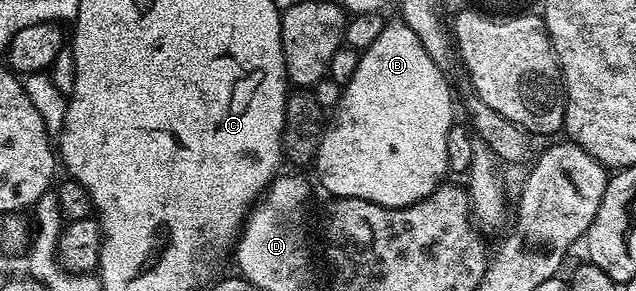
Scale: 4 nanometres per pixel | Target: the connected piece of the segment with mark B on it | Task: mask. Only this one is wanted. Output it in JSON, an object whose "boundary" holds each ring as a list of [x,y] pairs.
{"boundary":[[[401,21],[385,22],[382,33],[378,33],[378,41],[374,41],[374,45],[370,45],[362,52],[358,61],[358,69],[354,69],[354,77],[350,77],[350,81],[343,84],[340,103],[334,111],[336,116],[333,117],[332,123],[330,119],[324,128],[323,135],[320,136],[314,170],[316,170],[317,177],[320,178],[321,185],[332,194],[332,197],[336,199],[365,199],[383,207],[409,207],[422,201],[427,195],[435,193],[437,187],[445,182],[444,175],[449,174],[446,161],[446,137],[454,126],[452,91],[448,88],[448,79],[444,75],[447,74],[433,61],[430,53],[426,53],[422,41],[418,41],[418,33],[414,33],[414,29],[410,29],[410,26]]]}

